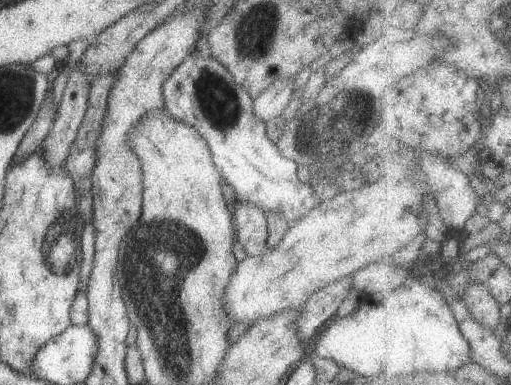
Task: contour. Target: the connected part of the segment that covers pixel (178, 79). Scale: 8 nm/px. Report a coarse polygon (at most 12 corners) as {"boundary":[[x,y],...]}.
{"boundary":[[213,57],[163,82],[237,201],[290,224],[321,206]]}

